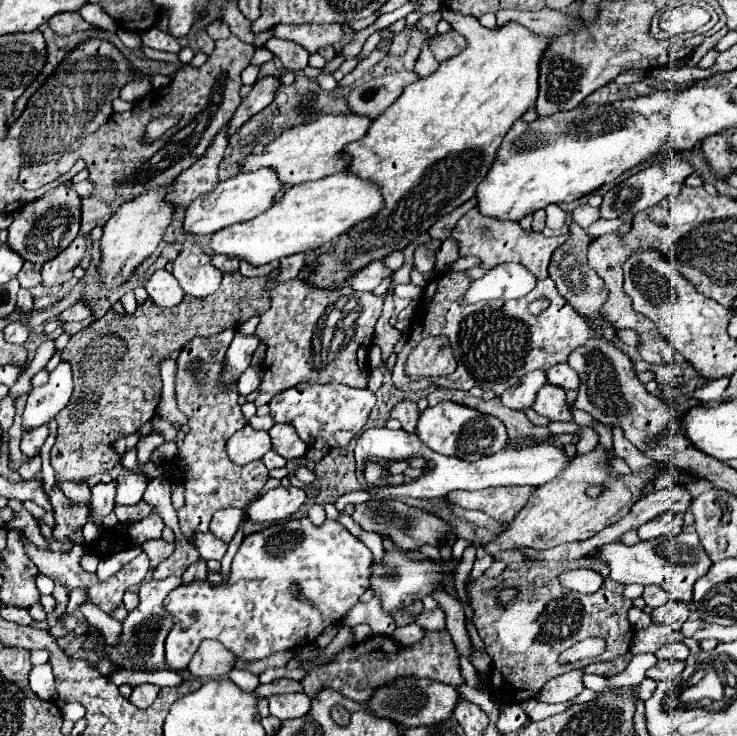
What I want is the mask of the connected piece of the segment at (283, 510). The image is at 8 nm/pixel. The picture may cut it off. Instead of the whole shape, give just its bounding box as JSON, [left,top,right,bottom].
[247,486,305,524]

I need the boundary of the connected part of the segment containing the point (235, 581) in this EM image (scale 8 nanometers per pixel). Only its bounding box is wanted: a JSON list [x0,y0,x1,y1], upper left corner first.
[165,518,373,670]

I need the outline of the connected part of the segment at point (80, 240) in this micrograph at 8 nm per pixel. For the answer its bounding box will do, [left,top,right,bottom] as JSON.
[41,236,87,286]

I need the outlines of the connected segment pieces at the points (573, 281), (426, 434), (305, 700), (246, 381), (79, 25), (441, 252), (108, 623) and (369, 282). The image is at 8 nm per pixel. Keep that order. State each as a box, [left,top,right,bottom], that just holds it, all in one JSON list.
[[549,224,615,340],[417,402,507,462],[269,692,311,720],[239,366,263,396],[49,12,103,36],[435,238,459,272],[81,602,121,644],[349,262,391,292]]

